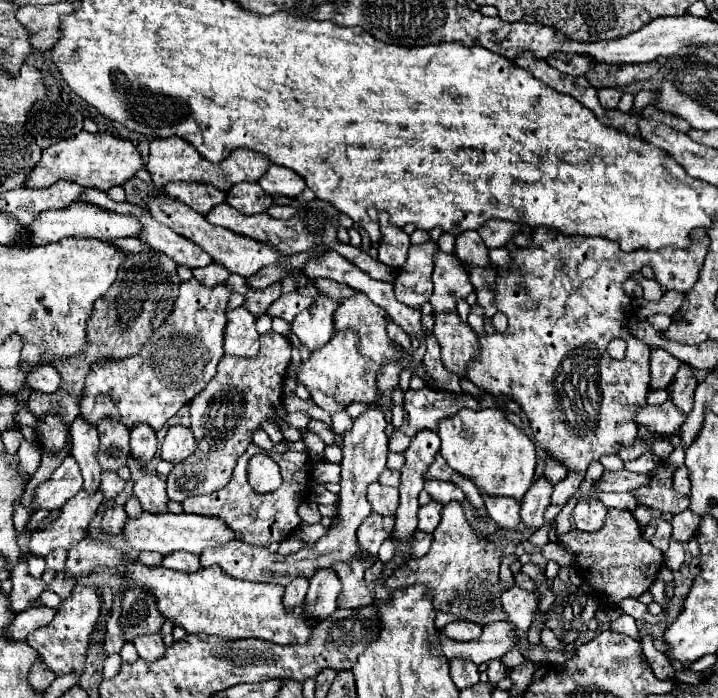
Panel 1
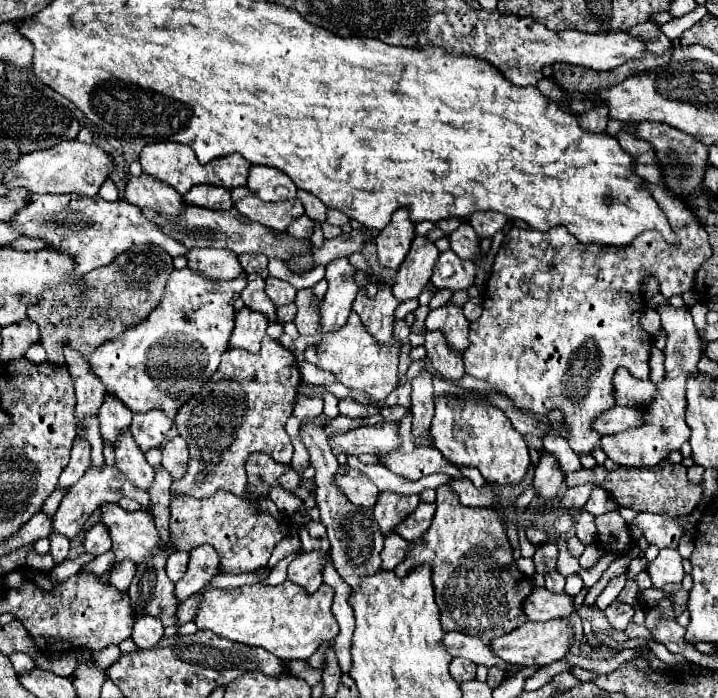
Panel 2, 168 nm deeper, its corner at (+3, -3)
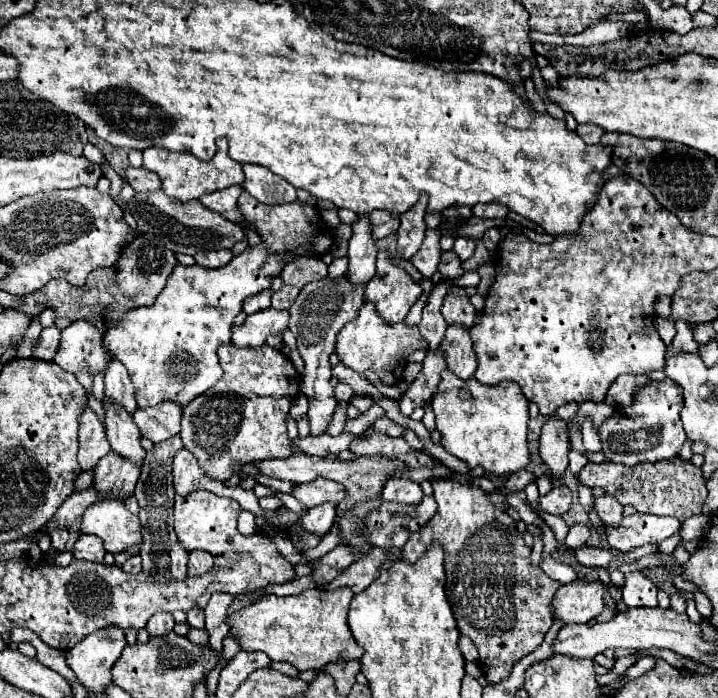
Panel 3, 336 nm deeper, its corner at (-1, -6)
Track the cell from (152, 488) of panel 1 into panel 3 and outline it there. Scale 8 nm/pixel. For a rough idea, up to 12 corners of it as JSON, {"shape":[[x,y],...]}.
{"shape":[[104,400],[106,438],[118,456],[142,466],[146,450],[124,408]]}

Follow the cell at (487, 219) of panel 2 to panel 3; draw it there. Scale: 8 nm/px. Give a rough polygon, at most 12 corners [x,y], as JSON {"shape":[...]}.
{"shape":[[498,202],[478,204],[472,208],[478,218],[504,220],[508,208]]}

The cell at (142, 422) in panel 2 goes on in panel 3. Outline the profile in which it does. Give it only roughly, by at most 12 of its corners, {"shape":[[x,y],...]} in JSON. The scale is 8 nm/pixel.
{"shape":[[162,402],[132,416],[142,438],[158,444],[180,432],[182,406]]}

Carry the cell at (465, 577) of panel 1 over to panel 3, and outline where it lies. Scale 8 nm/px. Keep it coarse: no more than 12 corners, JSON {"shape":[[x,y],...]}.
{"shape":[[434,480],[446,598],[488,682],[552,626],[558,582],[530,566],[484,490]]}

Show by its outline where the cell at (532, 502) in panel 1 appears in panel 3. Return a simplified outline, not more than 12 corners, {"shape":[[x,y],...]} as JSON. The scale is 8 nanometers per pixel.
{"shape":[[550,418],[540,458],[560,480],[568,468],[566,422]]}

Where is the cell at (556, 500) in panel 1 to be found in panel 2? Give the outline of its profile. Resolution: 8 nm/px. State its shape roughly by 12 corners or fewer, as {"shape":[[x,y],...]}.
{"shape":[[686,467],[578,469],[568,487],[602,485],[622,507],[690,515],[702,499]]}

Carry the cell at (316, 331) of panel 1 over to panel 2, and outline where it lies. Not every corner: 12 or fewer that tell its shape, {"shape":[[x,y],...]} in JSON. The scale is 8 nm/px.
{"shape":[[348,257],[326,265],[328,291],[320,307],[322,333],[298,337],[296,349],[320,343],[348,321],[360,289]]}

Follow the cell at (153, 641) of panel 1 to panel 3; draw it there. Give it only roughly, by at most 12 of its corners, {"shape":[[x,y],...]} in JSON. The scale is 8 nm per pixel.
{"shape":[[154,614],[146,624],[150,636],[168,634],[174,628],[172,614]]}

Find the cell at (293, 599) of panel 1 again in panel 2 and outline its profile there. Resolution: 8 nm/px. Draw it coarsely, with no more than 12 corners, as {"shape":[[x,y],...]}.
{"shape":[[328,551],[298,553],[288,579],[314,593],[324,583]]}

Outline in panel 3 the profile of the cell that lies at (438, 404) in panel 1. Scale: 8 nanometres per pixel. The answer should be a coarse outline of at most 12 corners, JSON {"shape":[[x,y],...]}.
{"shape":[[342,432],[296,438],[292,448],[310,456],[330,456],[364,436]]}

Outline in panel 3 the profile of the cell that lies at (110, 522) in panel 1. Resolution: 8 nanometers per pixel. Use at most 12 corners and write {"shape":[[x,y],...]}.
{"shape":[[82,534],[74,558],[102,562],[106,550],[94,534]]}

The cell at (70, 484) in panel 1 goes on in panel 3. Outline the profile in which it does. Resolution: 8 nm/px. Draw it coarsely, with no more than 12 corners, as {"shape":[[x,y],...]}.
{"shape":[[86,408],[80,416],[80,470],[110,452],[104,428]]}

